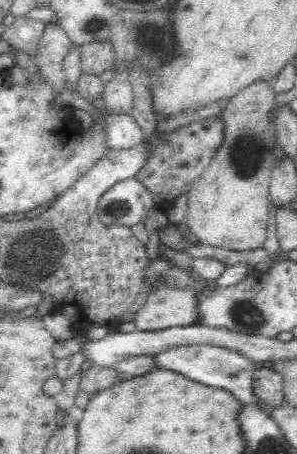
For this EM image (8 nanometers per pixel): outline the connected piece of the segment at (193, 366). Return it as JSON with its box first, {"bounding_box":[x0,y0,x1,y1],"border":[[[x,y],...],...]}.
{"bounding_box":[154,345,259,404],"border":[[[182,345],[160,351],[154,360],[158,369],[170,370],[194,382],[228,391],[243,404],[258,404],[252,391],[252,376],[259,366],[240,355],[236,349],[214,345]]]}

